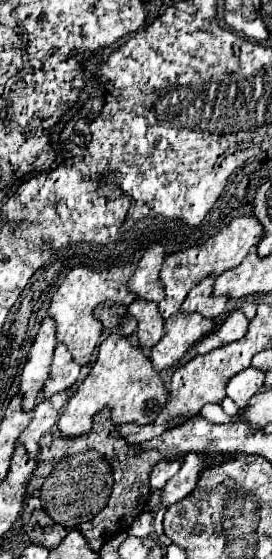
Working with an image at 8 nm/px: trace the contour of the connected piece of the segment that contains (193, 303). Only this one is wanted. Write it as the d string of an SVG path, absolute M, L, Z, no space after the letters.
M203 279L199 285L195 285L189 295L185 297L181 311L183 313L199 313L205 319L213 319L217 317L227 303L227 297L213 297L211 295L213 289L213 279Z

